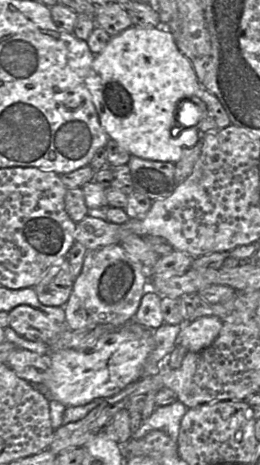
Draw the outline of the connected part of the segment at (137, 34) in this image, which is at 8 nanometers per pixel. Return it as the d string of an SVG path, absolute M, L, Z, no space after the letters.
M132 25L111 37L106 47L94 55L86 86L91 93L99 120L112 140L130 155L142 159L176 163L183 153L201 139L196 126L181 127L176 120L179 104L194 97L203 87L190 60L178 49L172 33L164 27L142 28Z

